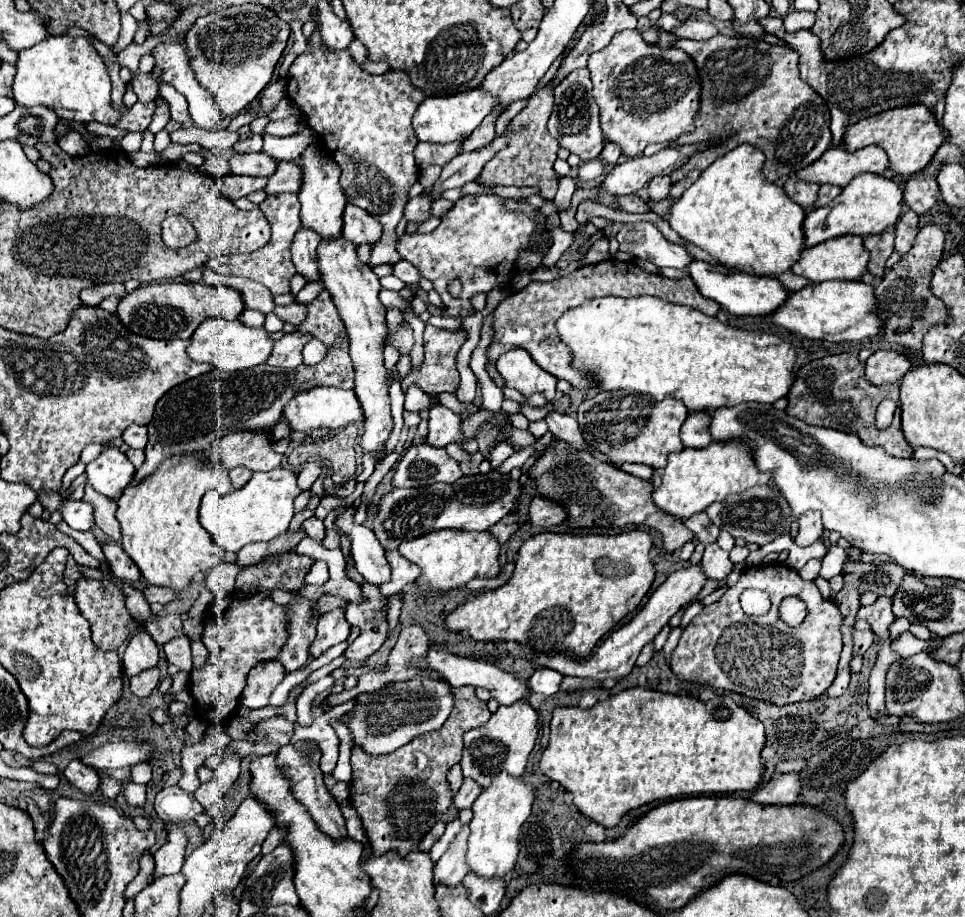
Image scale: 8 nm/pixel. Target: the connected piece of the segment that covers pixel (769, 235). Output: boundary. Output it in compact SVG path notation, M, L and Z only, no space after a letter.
M740 144L722 158L716 158L700 174L700 178L682 194L682 198L676 200L676 204L670 210L668 222L672 230L676 230L684 240L706 250L720 264L736 268L746 274L776 278L788 272L798 262L800 252L806 246L806 236L804 236L806 212L800 204L788 200L788 196L782 192L780 186L764 180L760 172L762 164L764 164L764 154L752 144Z

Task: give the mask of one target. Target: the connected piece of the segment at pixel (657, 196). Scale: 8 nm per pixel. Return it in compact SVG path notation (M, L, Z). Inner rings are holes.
M654 178L650 184L648 184L648 194L650 194L650 200L652 202L660 202L668 196L670 192L670 178Z

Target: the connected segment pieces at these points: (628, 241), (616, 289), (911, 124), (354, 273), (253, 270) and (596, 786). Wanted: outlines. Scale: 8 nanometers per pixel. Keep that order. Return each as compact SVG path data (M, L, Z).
M650 222L624 224L622 230L616 234L616 240L620 242L622 252L628 252L634 258L650 260L658 268L670 266L684 270L688 260L692 260L682 246L668 242Z
M604 260L594 266L582 266L582 268L574 270L570 276L562 276L552 282L532 282L526 288L510 294L504 302L500 302L492 312L494 338L492 338L490 346L486 348L488 362L496 362L500 358L500 354L504 354L512 348L524 348L546 372L554 374L556 378L564 378L574 388L580 388L580 390L588 388L588 384L586 384L588 378L580 376L572 368L572 352L556 336L554 322L556 322L556 316L560 316L560 312L566 312L568 308L588 302L588 298L592 300L592 298L604 296L604 294L606 296L624 296L624 298L648 294L648 296L662 298L666 302L680 302L684 306L698 308L700 312L704 312L708 316L716 316L716 312L720 310L720 306L714 300L704 300L704 296L700 296L696 292L696 286L692 286L692 280L688 280L688 276L684 276L680 282L674 282L660 274L646 274L634 262Z
M918 104L918 106L886 110L882 114L864 118L864 120L848 126L844 140L842 140L842 148L846 152L854 152L854 150L860 150L860 148L870 146L870 144L880 146L888 154L890 170L908 178L908 176L912 176L912 174L916 174L928 166L934 152L942 144L942 140L944 138L940 134L940 126L938 126L932 110L926 110L924 106Z
M322 238L316 250L318 254L318 270L320 282L332 294L332 300L338 308L338 314L346 326L350 338L350 358L356 370L356 386L354 392L364 410L364 436L362 448L380 452L384 442L392 432L392 416L390 416L390 398L386 390L386 370L382 358L382 342L386 334L384 326L384 312L386 308L378 300L378 292L382 290L378 276L372 268L364 266L356 254L356 246L346 238Z
M276 194L276 196L266 196L266 200L258 208L270 220L272 229L270 242L256 252L228 254L228 256L220 256L216 260L208 260L206 264L208 264L208 268L212 268L218 274L240 276L240 278L260 282L274 296L288 294L290 292L290 278L296 274L296 268L294 268L292 258L290 258L290 242L292 242L292 236L296 234L296 230L300 228L300 202L296 200L296 194Z
M626 688L622 692L618 692L616 696L608 696L606 700L598 702L592 708L578 708L578 706L560 706L554 708L552 712L552 734L550 734L550 742L548 748L542 752L540 758L540 770L550 778L556 780L564 790L574 794L574 804L578 806L578 810L582 814L586 814L588 818L592 818L594 822L610 828L616 826L620 816L626 814L632 808L638 808L642 804L654 802L654 800L666 800L666 798L676 798L682 794L690 794L690 796L714 796L714 794L734 794L734 792L750 792L754 790L760 780L762 780L762 760L760 760L760 750L764 748L764 726L758 718L750 716L744 708L740 708L730 696L716 696L714 700L708 702L700 702L698 698L692 696L678 696L678 694L664 694L664 692L656 692L656 690L648 690L648 688Z

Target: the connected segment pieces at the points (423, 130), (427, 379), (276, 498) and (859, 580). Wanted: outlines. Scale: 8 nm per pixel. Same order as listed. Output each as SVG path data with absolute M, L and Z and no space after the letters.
M478 88L474 92L460 92L460 96L426 98L418 106L418 110L414 114L414 120L412 120L412 126L414 126L414 132L416 132L418 140L436 142L436 144L458 142L458 140L468 138L497 104L497 98L482 92L482 90L478 90Z
M428 324L424 330L422 368L412 370L404 378L402 390L406 390L412 382L416 382L424 392L432 396L440 392L456 392L460 382L456 370L456 354L462 342L464 342L464 332L452 332Z
M278 468L270 472L254 472L252 478L238 490L218 496L214 490L206 492L200 504L200 524L212 534L216 544L226 552L240 552L246 544L268 542L288 530L294 516L292 502L300 494L296 474Z
M848 560L844 562L842 566L842 576L844 576L844 588L836 594L836 606L840 608L842 616L844 616L844 652L842 652L842 658L840 658L840 664L838 664L838 676L832 684L832 688L826 692L826 696L840 696L846 692L848 684L850 684L850 660L852 660L852 628L854 628L854 616L860 608L860 596L868 590L876 592L878 596L888 596L892 598L898 590L898 586L904 582L904 576L906 576L906 570L896 564L896 562L884 562L880 566L874 566L872 562L862 562L862 560Z

